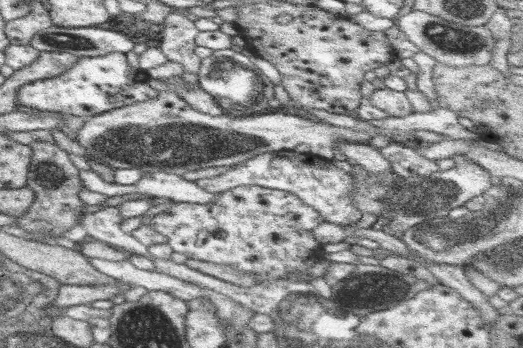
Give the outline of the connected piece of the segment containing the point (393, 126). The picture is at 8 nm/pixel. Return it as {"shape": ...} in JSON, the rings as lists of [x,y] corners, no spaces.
{"shape":[[[157,92],[158,97],[128,107],[113,109],[101,114],[91,116],[85,120],[84,125],[76,132],[74,142],[85,150],[88,157],[107,164],[112,169],[139,168],[143,173],[165,172],[182,176],[186,171],[205,169],[207,167],[233,166],[251,159],[256,155],[282,150],[293,150],[296,145],[304,144],[309,148],[310,154],[315,157],[331,160],[333,157],[332,144],[336,142],[368,144],[372,137],[381,135],[390,140],[402,140],[410,134],[419,134],[421,131],[433,132],[445,136],[450,140],[477,140],[478,134],[467,131],[459,125],[453,111],[438,108],[426,113],[412,112],[403,117],[389,117],[383,119],[369,120],[367,123],[372,131],[354,131],[326,125],[325,123],[313,123],[299,116],[287,115],[285,113],[259,113],[250,117],[244,116],[238,119],[230,119],[227,115],[208,115],[190,109],[181,99],[170,92]]]}

